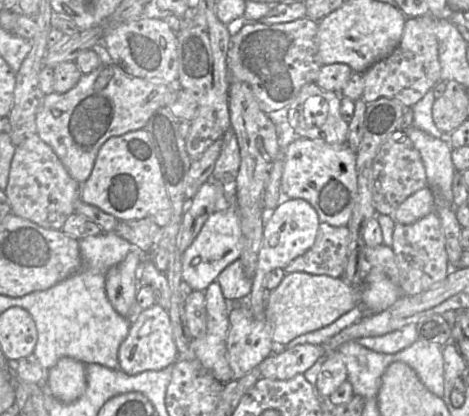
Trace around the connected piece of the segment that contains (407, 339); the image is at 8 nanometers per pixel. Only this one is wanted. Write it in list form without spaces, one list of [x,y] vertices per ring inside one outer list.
[[[409,324],[396,331],[380,336],[359,338],[356,341],[370,350],[393,354],[409,347],[417,340],[416,326],[415,324]]]

